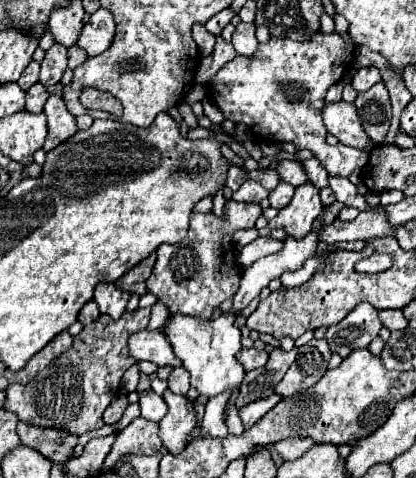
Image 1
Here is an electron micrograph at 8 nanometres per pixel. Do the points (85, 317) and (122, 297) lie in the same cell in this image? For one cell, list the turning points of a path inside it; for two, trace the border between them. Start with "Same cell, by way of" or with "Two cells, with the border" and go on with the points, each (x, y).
Two cells, with the border (93, 299), (94, 302), (96, 302), (96, 304), (98, 305), (101, 314)

